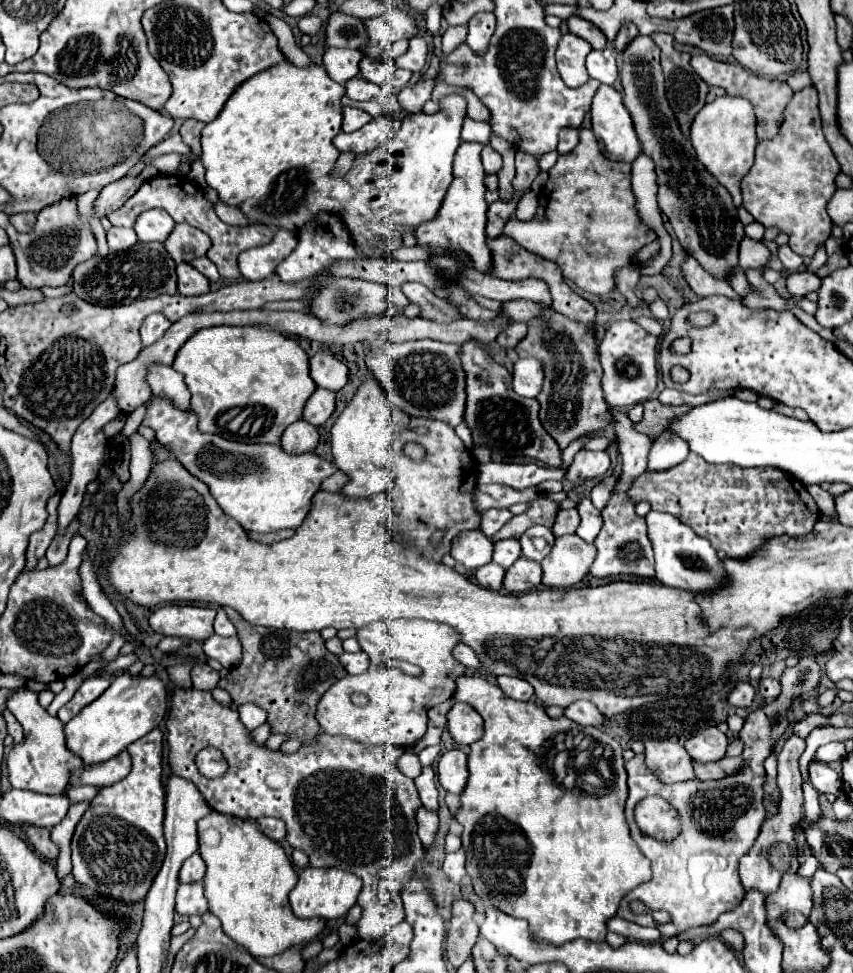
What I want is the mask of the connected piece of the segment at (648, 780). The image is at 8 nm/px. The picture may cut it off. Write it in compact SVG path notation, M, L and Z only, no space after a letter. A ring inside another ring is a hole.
M804 656L804 658L802 658L802 660L800 660L800 662L798 662L798 664L794 666L794 668L784 668L784 672L782 672L782 676L780 676L780 684L782 684L782 692L780 692L780 696L778 696L778 698L774 698L774 700L770 700L770 702L766 702L766 704L764 704L762 708L758 708L758 710L752 710L752 712L748 714L748 718L746 718L746 722L744 722L744 728L740 730L740 740L744 742L744 752L742 752L742 758L744 758L744 766L742 766L742 768L740 768L740 770L738 770L736 774L732 774L732 776L728 776L728 778L718 778L718 780L706 780L706 782L704 782L704 780L698 780L698 778L692 778L692 780L688 780L688 782L676 782L676 784L664 784L664 782L660 782L660 778L656 778L656 774L652 774L652 770L648 770L648 766L644 764L644 754L636 754L636 756L634 756L632 760L628 760L628 762L626 762L626 770L628 770L628 788L630 788L630 796L628 796L628 800L626 800L626 820L628 820L628 824L630 824L630 830L632 830L632 838L636 840L636 844L640 846L640 850L642 850L642 852L646 854L646 858L648 858L648 860L652 862L652 872L654 872L654 874L652 874L652 880L650 880L650 882L646 882L646 884L640 884L638 888L634 888L632 892L628 892L628 894L626 894L624 898L622 898L622 902L620 902L620 908L618 908L618 916L620 916L620 918L624 918L624 920L630 920L630 922L636 922L636 924L640 924L640 926L656 926L656 928L660 930L660 934L662 934L664 938L672 938L672 936L680 936L680 934L684 934L686 930L692 930L692 928L698 928L698 926L708 926L708 924L716 922L716 918L718 918L720 914L724 914L724 912L728 912L728 910L734 910L734 908L736 908L736 906L738 906L738 904L742 902L742 898L744 898L746 890L744 890L744 886L742 886L742 882L740 882L740 876L738 876L738 860L740 860L740 858L744 856L744 854L748 854L748 850L752 848L752 844L754 844L756 836L760 834L760 826L762 826L762 822L764 822L764 818L766 818L766 810L764 810L764 782L766 782L766 770L764 770L764 760L766 760L766 758L768 758L768 756L770 756L770 754L772 754L772 752L776 750L776 746L778 746L780 738L784 736L784 732L786 732L786 728L788 728L788 724L790 724L790 720L788 720L788 712L790 712L790 706L792 706L792 702L794 702L796 698L800 698L800 696L802 696L802 694L804 694L806 690L808 690L808 692L816 690L816 688L818 688L818 684L820 684L820 676L822 676L822 668L820 668L820 664L816 662L816 658L814 658L814 656ZM646 796L660 796L660 798L664 798L666 802L672 802L672 806L676 806L676 810L678 810L678 814L680 814L680 820L684 822L684 838L674 838L674 840L668 840L668 842L666 842L666 840L656 840L656 838L650 838L650 836L646 836L646 834L644 834L644 832L642 832L642 830L640 830L640 828L636 826L636 820L634 820L634 806L636 806L636 804L638 804L638 802L640 802L642 798L646 798ZM630 898L634 898L634 900L640 900L640 902L644 902L644 904L646 904L646 906L648 906L648 908L652 910L652 912L654 912L654 910L666 910L666 912L670 912L670 916L672 916L672 922L668 922L668 924L664 924L664 926L658 926L658 924L654 922L654 918L652 918L650 914L634 914L634 912L630 910L630 902L628 902Z

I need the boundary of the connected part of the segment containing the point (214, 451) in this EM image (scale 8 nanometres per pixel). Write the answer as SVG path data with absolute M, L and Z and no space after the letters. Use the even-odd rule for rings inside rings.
M154 394L146 402L142 424L152 428L156 440L172 452L192 476L206 482L222 510L250 532L298 528L310 510L312 496L320 490L320 482L336 470L334 464L314 452L294 456L274 444L242 444L216 434L204 434L198 430L194 412L184 412L172 400Z

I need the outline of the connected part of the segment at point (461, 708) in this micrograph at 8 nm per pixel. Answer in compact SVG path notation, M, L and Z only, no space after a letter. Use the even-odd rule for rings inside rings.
M456 702L448 712L448 730L456 744L470 746L482 738L484 720L470 704Z

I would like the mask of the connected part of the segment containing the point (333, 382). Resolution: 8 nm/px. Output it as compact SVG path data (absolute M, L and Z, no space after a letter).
M316 354L310 358L310 376L318 388L338 392L348 382L348 368L332 354Z

